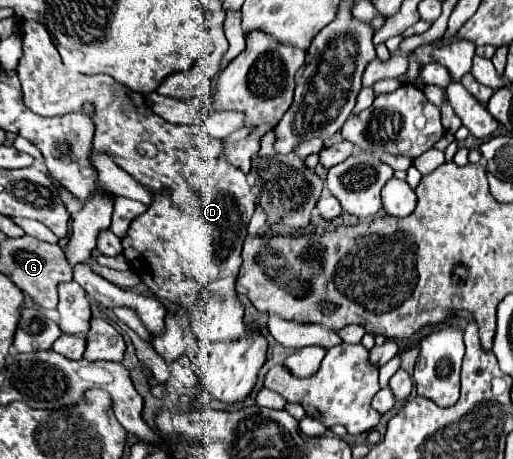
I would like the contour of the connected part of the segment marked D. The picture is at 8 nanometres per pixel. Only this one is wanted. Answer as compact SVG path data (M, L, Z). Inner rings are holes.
M22 22L22 50L24 54L18 64L22 102L40 116L56 116L56 108L72 108L72 102L92 102L92 120L96 124L94 150L108 154L122 170L144 184L144 188L154 190L154 202L144 214L130 222L130 228L122 238L122 254L130 262L132 270L142 278L142 282L158 300L178 304L190 314L190 330L200 342L208 344L242 338L246 334L244 304L238 300L234 286L242 264L242 244L246 238L246 228L256 208L256 196L252 194L246 176L238 168L230 166L222 156L218 156L222 150L222 142L210 138L198 126L178 126L162 120L146 106L146 98L142 94L132 92L106 74L86 76L68 72L60 60L56 46L52 44L48 30L40 22Z

